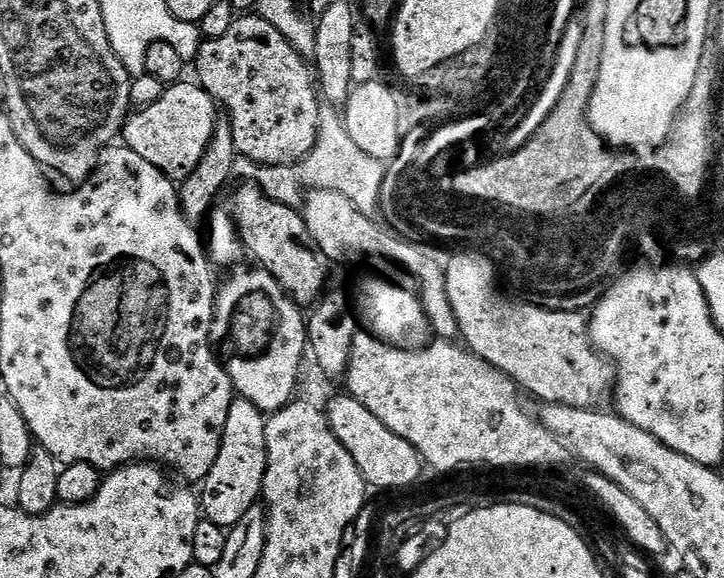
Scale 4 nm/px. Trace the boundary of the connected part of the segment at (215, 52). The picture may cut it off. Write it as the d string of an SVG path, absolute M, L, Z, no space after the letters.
M240 14L232 21L230 30L226 30L226 34L222 34L222 38L214 38L213 40L204 40L200 45L200 50L196 55L194 61L196 67L195 79L198 81L200 87L205 88L213 98L215 98L217 105L222 106L226 111L226 118L231 122L234 130L234 146L239 155L250 158L256 164L264 164L266 167L282 166L283 164L296 164L300 160L304 160L310 155L315 148L315 140L318 138L319 130L319 112L322 105L322 96L318 91L318 80L314 75L314 68L302 54L298 52L278 32L268 21L264 21L262 17L257 14Z

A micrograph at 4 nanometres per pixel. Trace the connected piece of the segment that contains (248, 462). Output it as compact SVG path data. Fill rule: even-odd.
M243 398L233 399L230 414L226 414L226 430L222 434L222 446L218 450L218 458L214 458L214 466L210 474L202 481L198 499L203 519L214 522L214 526L222 529L233 528L250 506L261 499L266 478L266 414L254 406L254 402Z

